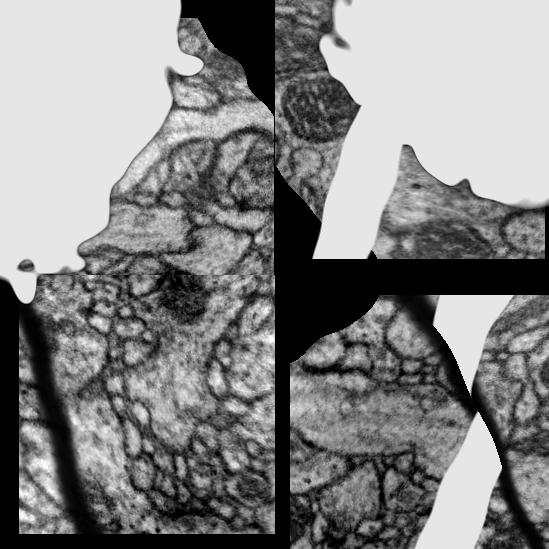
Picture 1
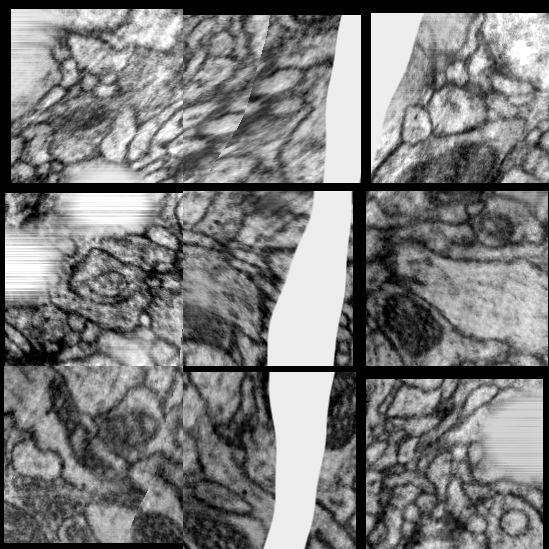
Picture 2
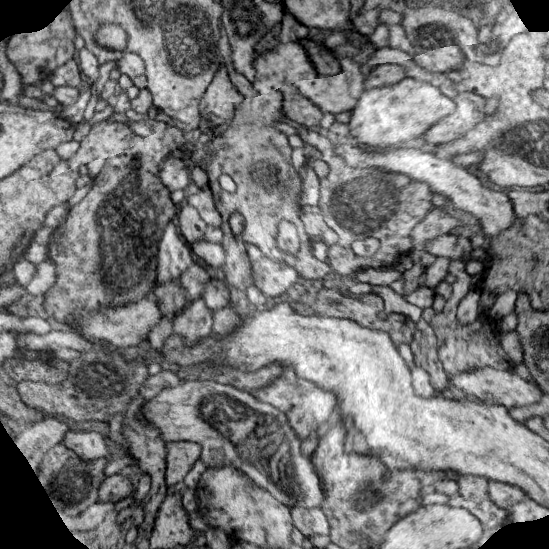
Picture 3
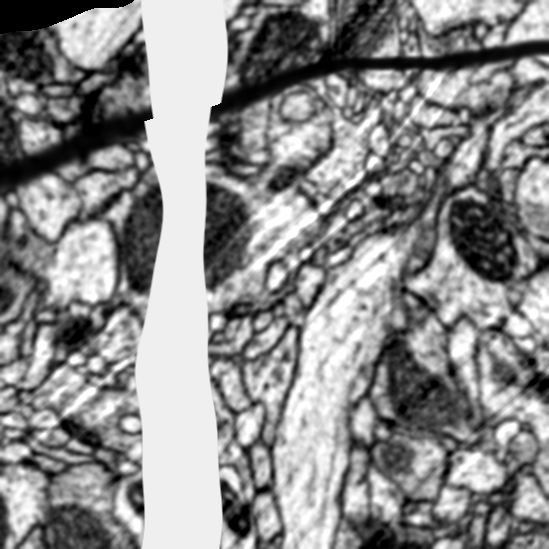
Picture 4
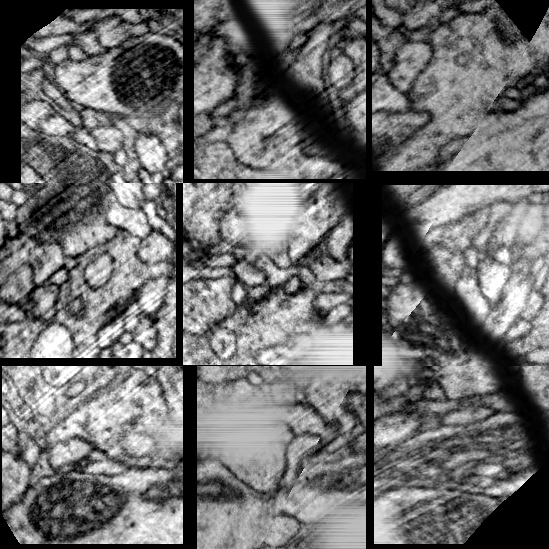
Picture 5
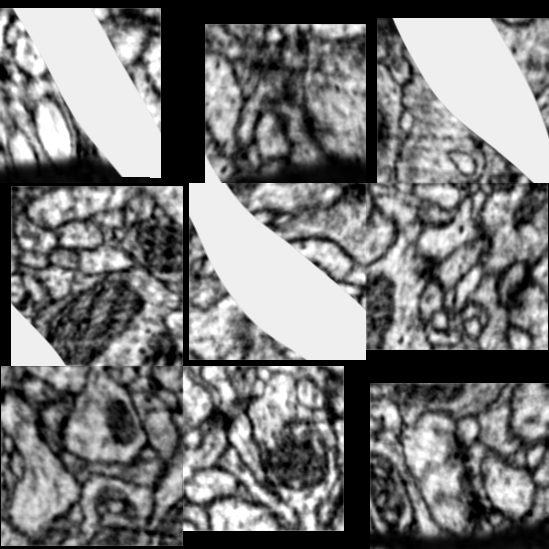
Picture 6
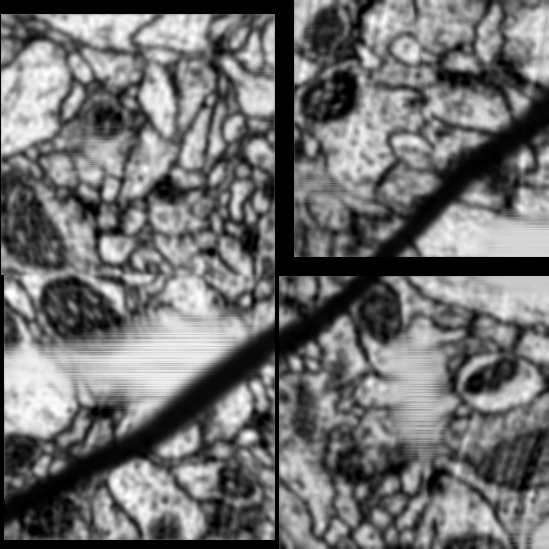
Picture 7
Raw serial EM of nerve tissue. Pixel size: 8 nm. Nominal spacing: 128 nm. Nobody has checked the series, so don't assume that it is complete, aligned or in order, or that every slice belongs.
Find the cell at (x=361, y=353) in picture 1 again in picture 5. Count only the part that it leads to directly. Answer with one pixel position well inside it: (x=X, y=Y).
(x=93, y=118)

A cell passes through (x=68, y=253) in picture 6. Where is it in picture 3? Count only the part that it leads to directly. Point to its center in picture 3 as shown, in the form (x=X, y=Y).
(x=171, y=298)

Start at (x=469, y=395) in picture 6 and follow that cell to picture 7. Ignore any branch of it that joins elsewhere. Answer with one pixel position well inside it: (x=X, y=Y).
(x=447, y=0)

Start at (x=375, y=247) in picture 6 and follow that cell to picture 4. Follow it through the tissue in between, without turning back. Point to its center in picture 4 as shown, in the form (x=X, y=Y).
(x=219, y=240)

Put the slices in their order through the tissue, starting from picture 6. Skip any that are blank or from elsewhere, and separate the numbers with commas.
6, 3, 1, 4, 7, 2, 5

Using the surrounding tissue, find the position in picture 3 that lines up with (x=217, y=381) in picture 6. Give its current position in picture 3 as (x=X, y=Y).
(x=498, y=195)

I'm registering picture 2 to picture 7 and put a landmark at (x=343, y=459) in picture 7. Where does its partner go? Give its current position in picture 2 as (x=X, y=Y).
(x=375, y=457)

